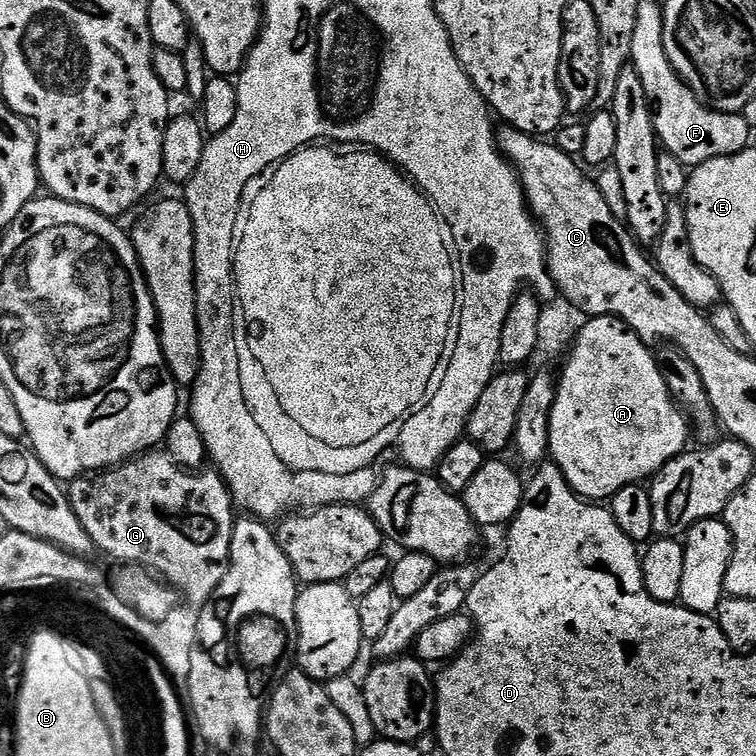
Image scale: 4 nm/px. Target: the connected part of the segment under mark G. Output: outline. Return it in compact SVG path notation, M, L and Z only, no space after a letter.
M148 450L107 470L81 474L67 485L66 491L82 530L86 530L97 549L120 560L116 562L139 562L195 606L203 606L215 595L228 569L234 523L232 495L219 472L181 468L163 451Z

